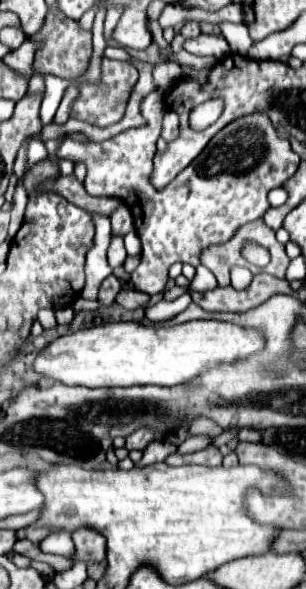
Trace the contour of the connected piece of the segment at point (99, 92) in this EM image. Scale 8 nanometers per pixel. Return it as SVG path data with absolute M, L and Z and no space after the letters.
M103 58L101 68L103 68L103 78L101 78L99 86L89 86L89 84L79 86L81 94L79 94L77 102L73 104L71 118L87 120L93 126L105 128L105 126L115 124L123 118L123 112L125 112L125 106L127 106L127 100L129 100L129 90L137 84L139 72L129 62L107 60L107 58Z

